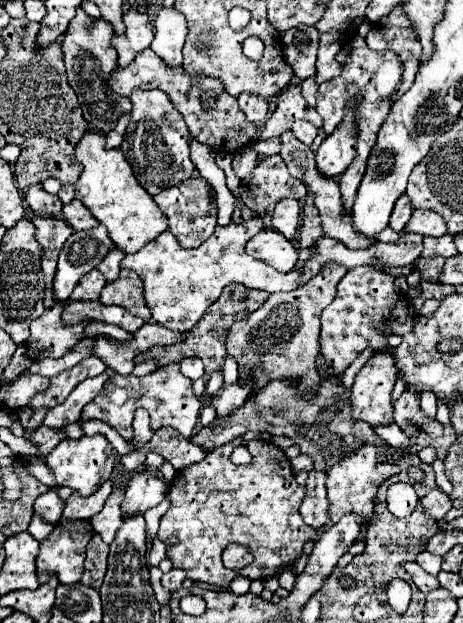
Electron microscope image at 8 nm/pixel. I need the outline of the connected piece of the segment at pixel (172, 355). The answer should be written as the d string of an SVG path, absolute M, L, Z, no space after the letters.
M243 284L225 286L221 296L219 296L219 300L209 308L209 312L205 312L205 316L197 322L197 326L193 330L189 330L189 332L183 332L183 340L181 342L175 342L175 344L169 344L169 346L153 346L147 352L139 352L135 356L135 364L141 364L145 360L155 360L157 368L165 368L165 366L169 366L173 362L179 362L185 356L197 356L205 364L205 374L211 376L215 370L223 368L223 362L225 362L225 356L227 356L225 348L221 348L221 336L227 334L229 326L235 320L241 320L249 312L257 310L267 300L267 296L269 294L265 290L251 290L251 288L245 288Z

